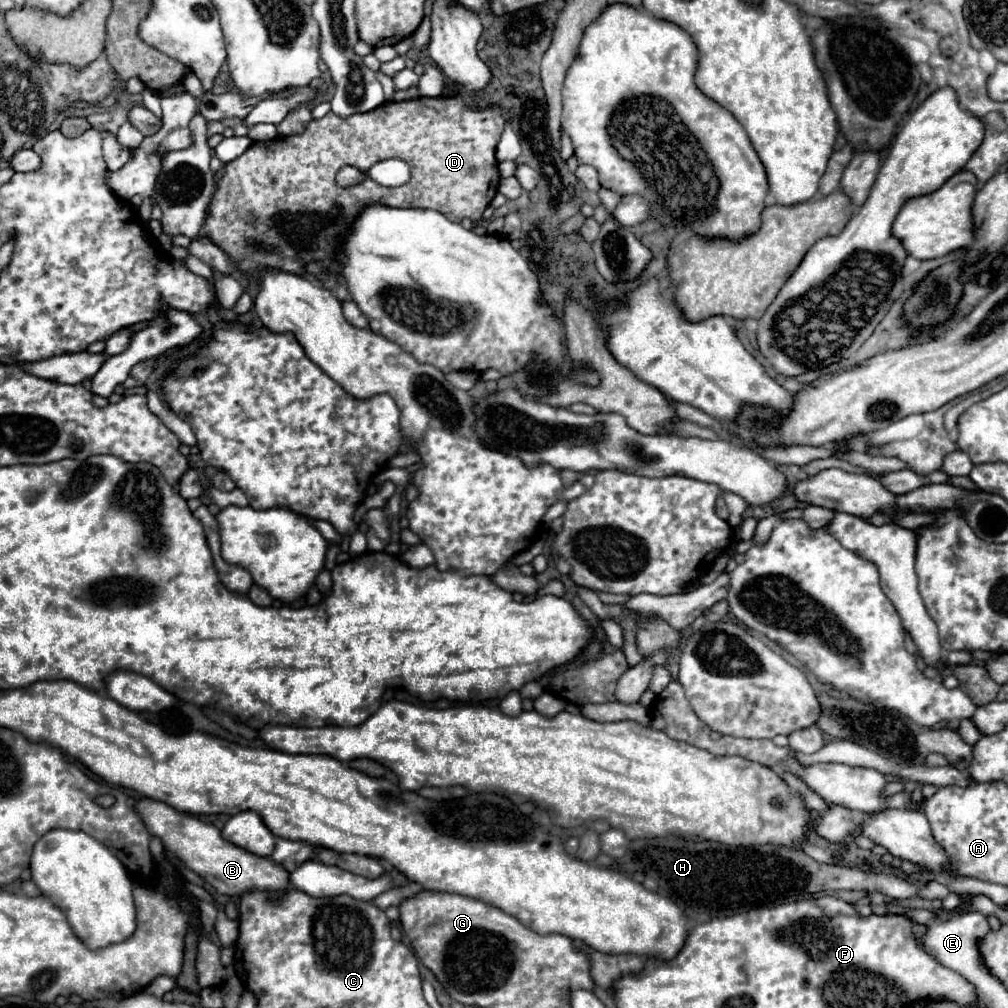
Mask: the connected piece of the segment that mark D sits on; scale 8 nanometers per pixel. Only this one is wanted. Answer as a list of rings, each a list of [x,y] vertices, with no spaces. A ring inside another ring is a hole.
[[[417,97],[409,101],[387,101],[369,113],[349,115],[349,119],[341,119],[329,111],[323,119],[313,119],[303,133],[289,135],[285,139],[255,141],[239,159],[227,163],[225,173],[217,183],[217,191],[207,207],[207,217],[199,235],[209,235],[209,239],[213,239],[213,243],[217,243],[217,247],[229,255],[237,269],[249,275],[265,271],[265,267],[281,267],[283,259],[327,263],[333,271],[339,271],[335,257],[341,253],[345,233],[351,231],[357,215],[361,215],[369,203],[441,211],[441,215],[455,223],[461,223],[465,217],[477,223],[495,197],[501,179],[497,171],[495,149],[503,127],[505,119],[497,109],[473,111],[463,107],[461,97]],[[383,159],[403,159],[411,167],[411,179],[401,187],[383,187],[371,177],[367,177],[361,185],[347,189],[335,183],[335,175],[343,165],[353,165],[367,173]],[[253,243],[265,243],[265,247],[273,247],[273,251],[269,251],[269,255],[261,255],[261,251],[253,251]]]

